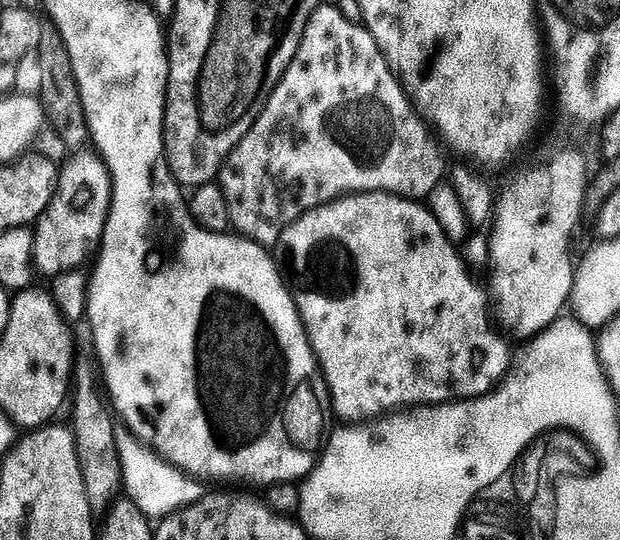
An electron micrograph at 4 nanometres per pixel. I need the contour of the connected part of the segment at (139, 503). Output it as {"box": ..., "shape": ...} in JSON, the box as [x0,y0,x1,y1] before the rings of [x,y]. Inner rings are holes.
{"box":[117,432,203,518],"shape":[[[117,432],[117,454],[121,459],[121,479],[128,499],[148,518],[164,518],[181,508],[199,502],[203,495],[202,485],[194,477],[173,467],[168,460],[138,440],[132,432]],[[129,491],[129,492],[127,492]]]}

